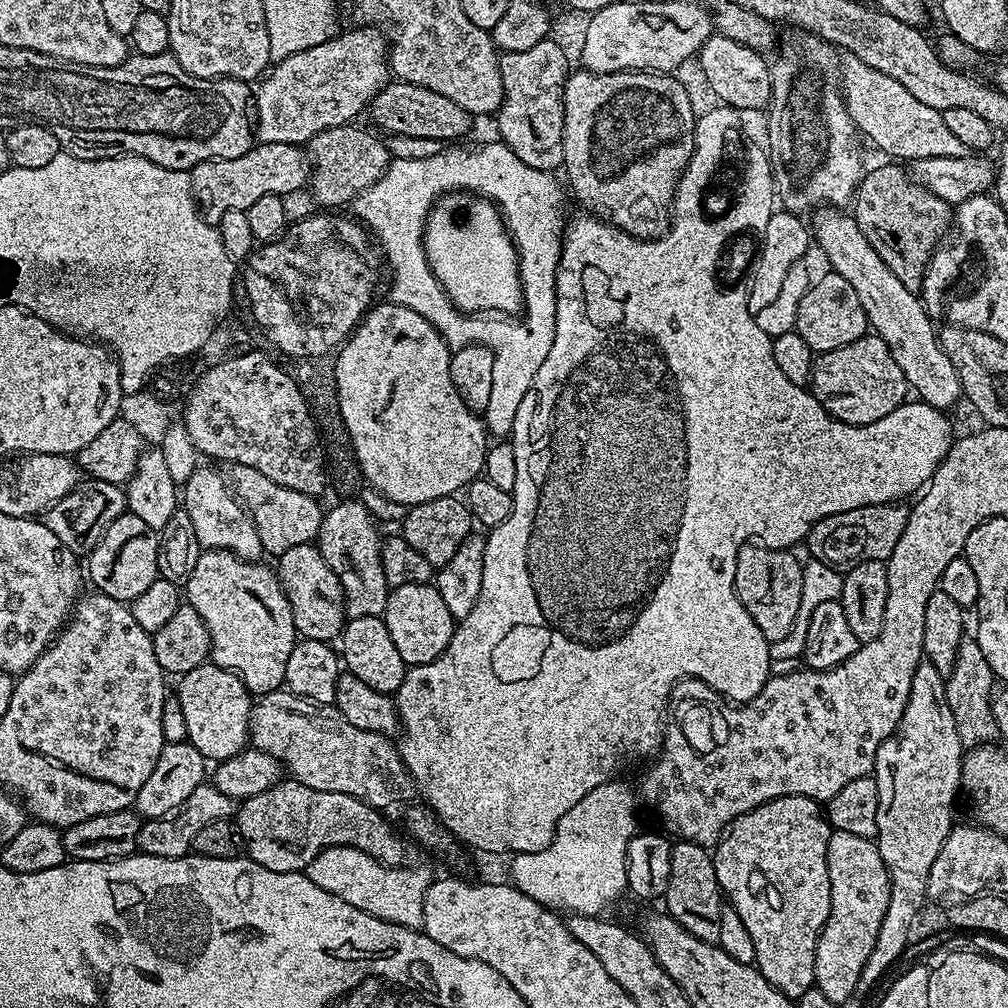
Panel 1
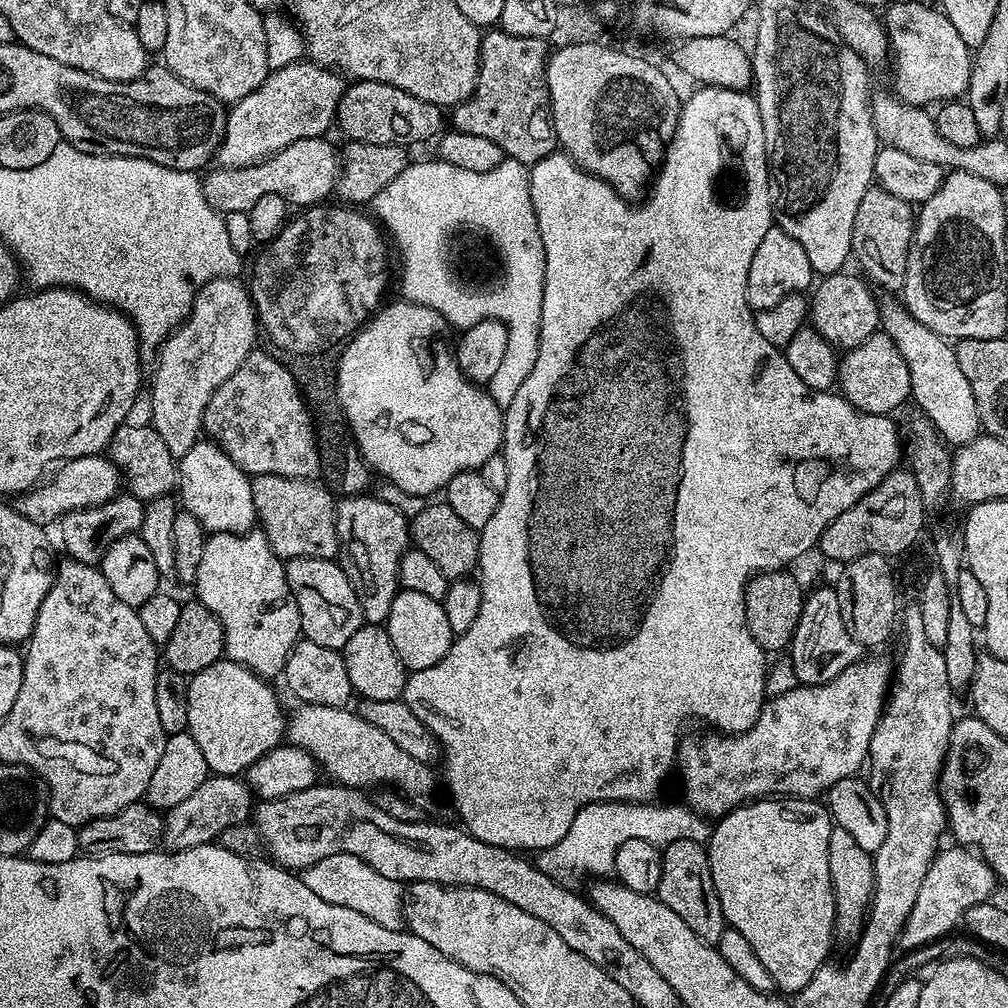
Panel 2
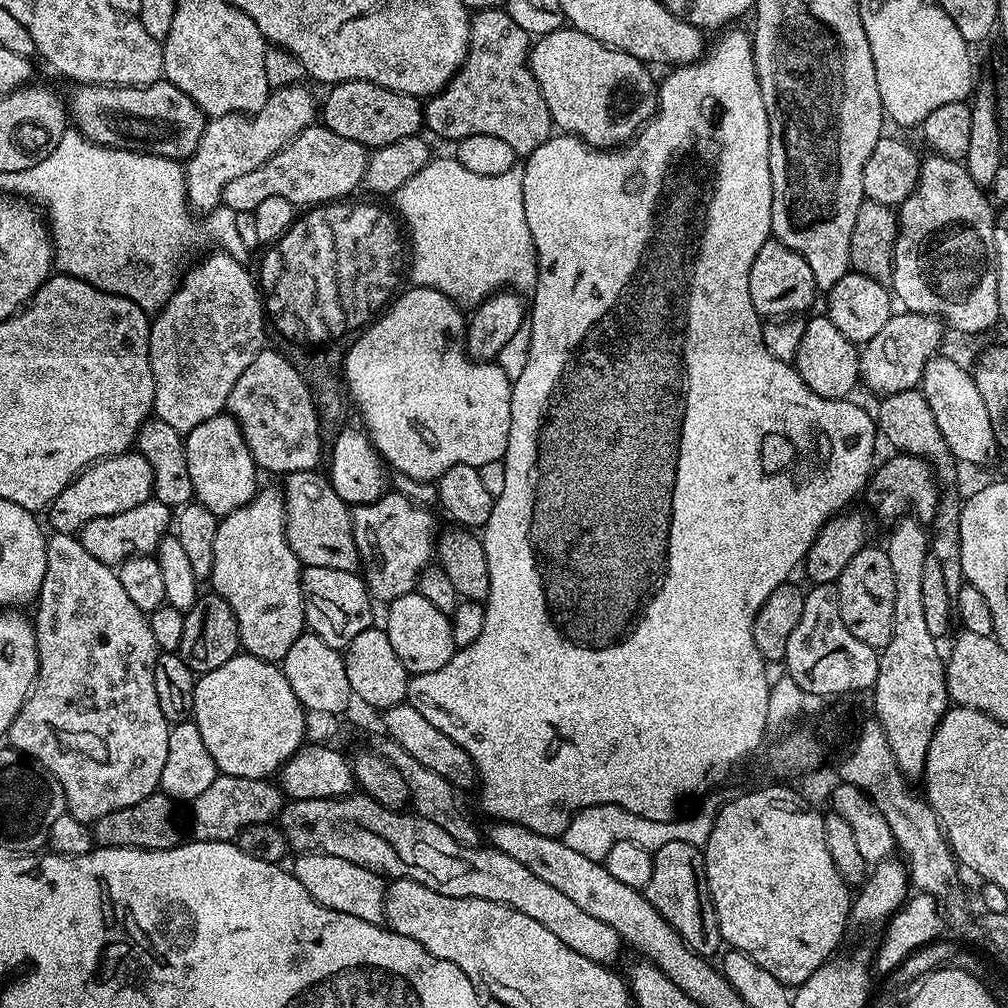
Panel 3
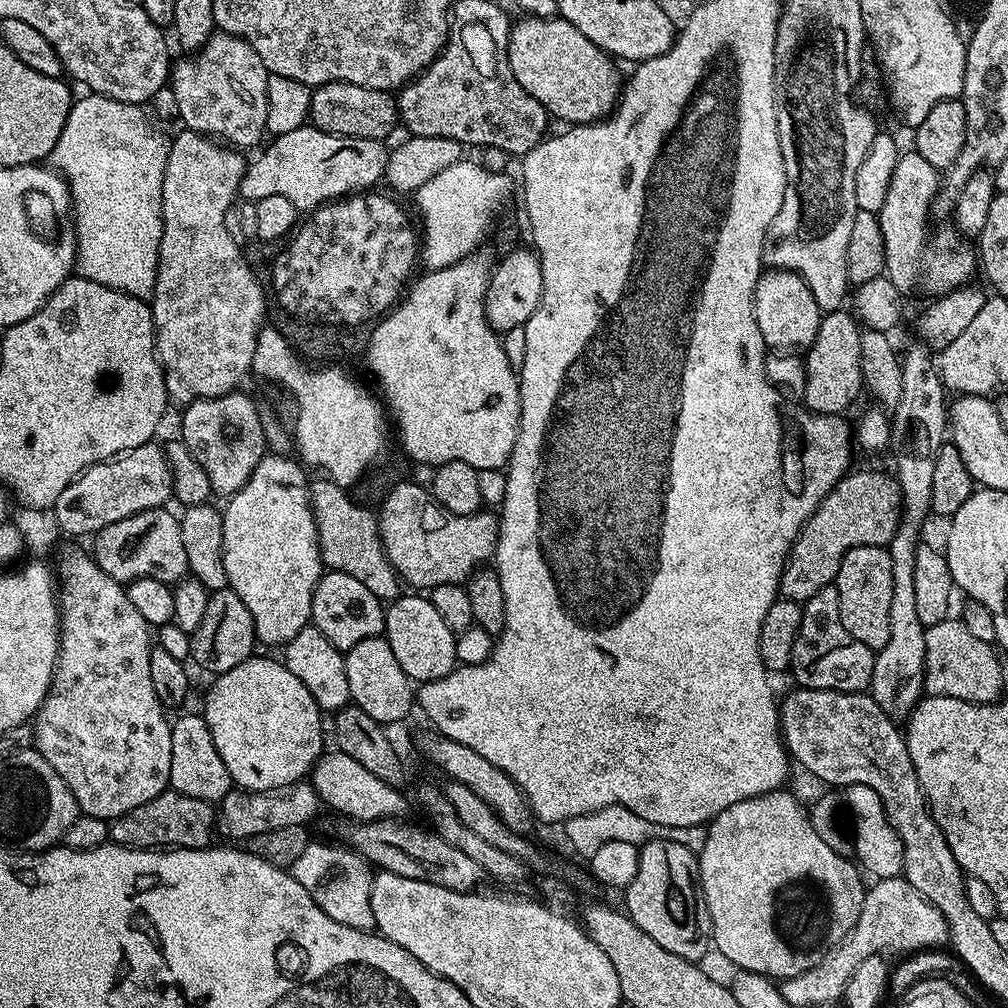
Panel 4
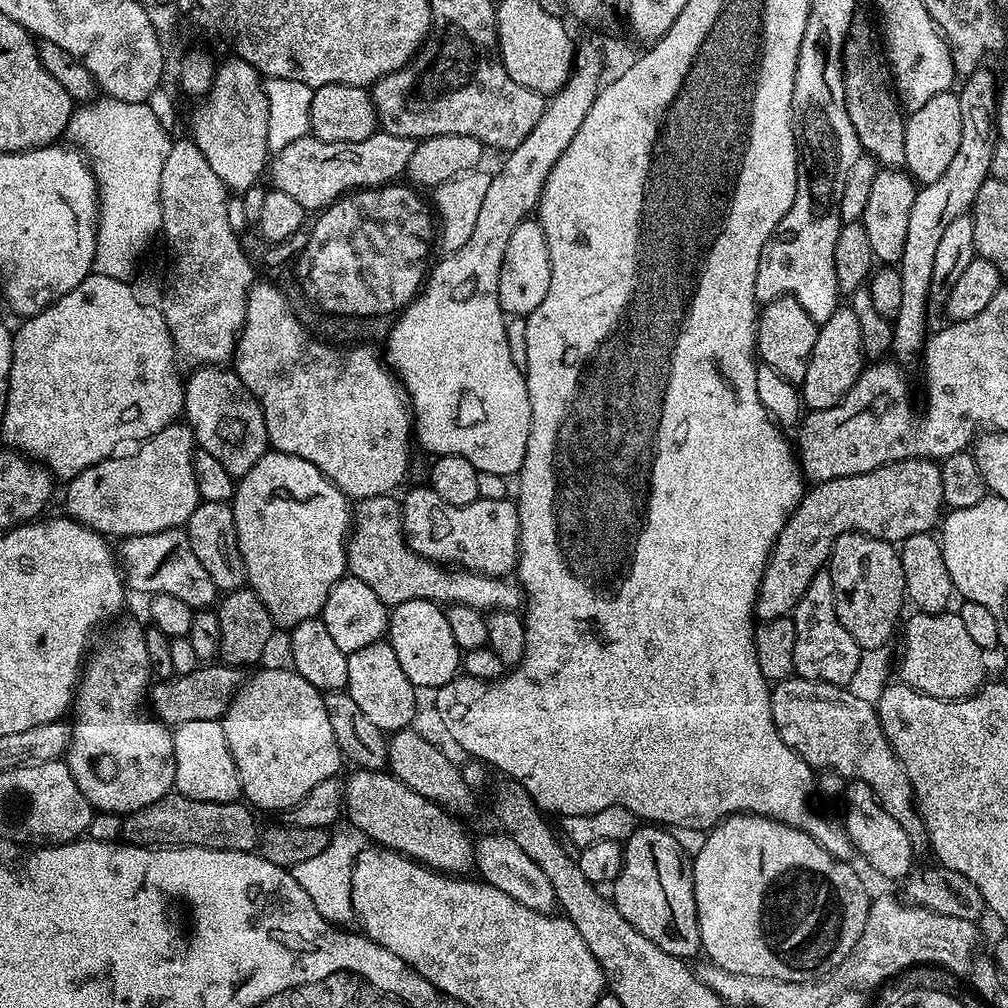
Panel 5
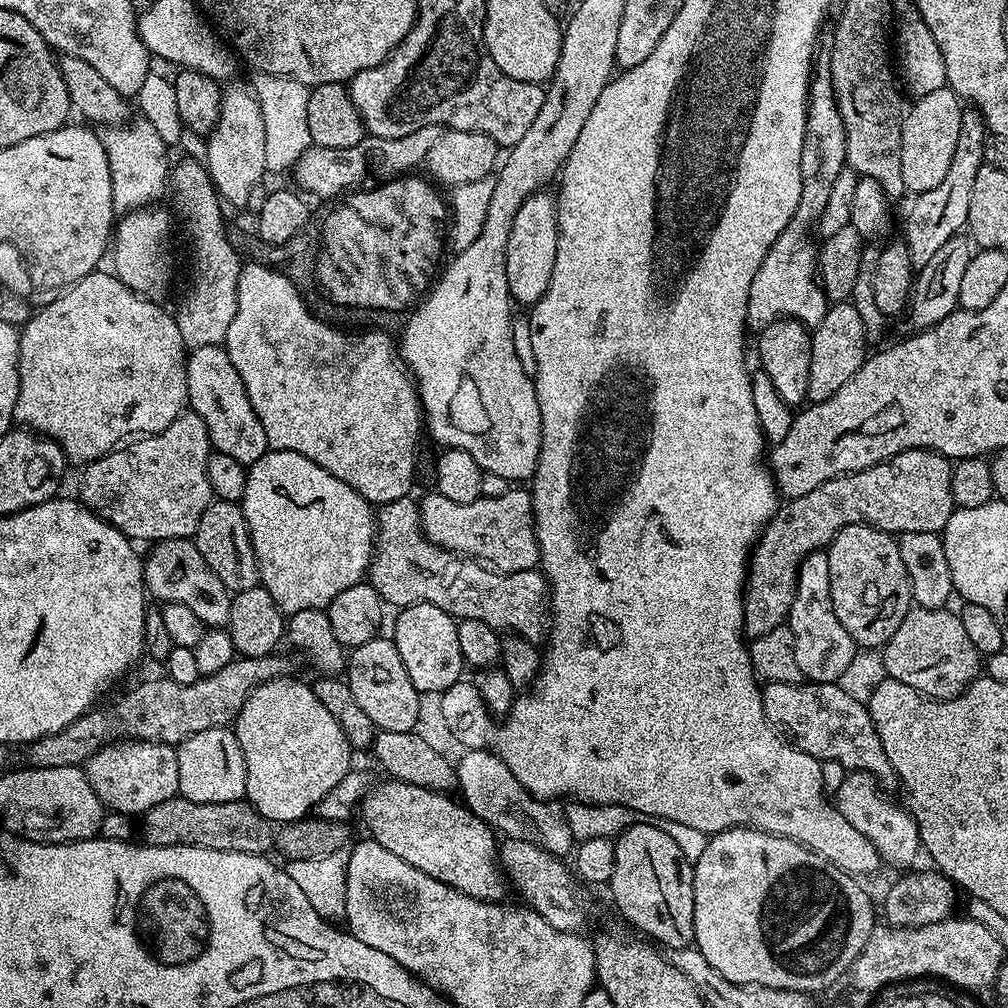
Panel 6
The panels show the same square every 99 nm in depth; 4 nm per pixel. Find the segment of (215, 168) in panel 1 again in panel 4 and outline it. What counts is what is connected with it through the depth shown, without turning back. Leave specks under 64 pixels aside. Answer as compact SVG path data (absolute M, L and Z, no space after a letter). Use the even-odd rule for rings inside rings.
M303 126L289 133L277 135L273 144L244 169L244 177L240 179L239 199L244 202L255 202L262 198L270 198L274 194L282 194L282 198L294 202L298 210L315 210L321 204L347 197L349 194L360 194L371 184L380 184L384 179L389 149L381 141L326 134L311 126Z

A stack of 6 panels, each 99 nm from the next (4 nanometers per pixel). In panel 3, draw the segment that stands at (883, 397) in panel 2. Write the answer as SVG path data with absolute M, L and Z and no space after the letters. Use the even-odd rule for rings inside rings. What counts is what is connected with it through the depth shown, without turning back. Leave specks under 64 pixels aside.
M907 310L897 311L874 338L859 349L860 377L872 392L880 392L881 397L905 392L908 388L916 388L924 375L924 363L937 355L940 344L941 321L935 316L918 314Z

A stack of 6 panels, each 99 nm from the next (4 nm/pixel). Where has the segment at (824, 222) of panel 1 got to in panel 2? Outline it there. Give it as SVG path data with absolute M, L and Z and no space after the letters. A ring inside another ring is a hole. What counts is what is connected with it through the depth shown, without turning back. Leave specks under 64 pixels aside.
M903 303L884 304L880 309L880 328L898 346L910 370L911 399L916 400L919 411L936 427L936 431L949 445L968 444L975 436L981 435L982 425L978 406L974 402L974 390L958 366L956 349L943 336L934 334L918 318L910 315Z

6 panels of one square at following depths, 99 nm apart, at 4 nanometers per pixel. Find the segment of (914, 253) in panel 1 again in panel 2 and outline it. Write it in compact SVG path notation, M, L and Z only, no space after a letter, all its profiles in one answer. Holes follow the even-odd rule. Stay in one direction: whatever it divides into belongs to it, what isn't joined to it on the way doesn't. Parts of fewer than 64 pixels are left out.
M879 186L868 188L866 194L862 194L858 214L854 214L852 231L852 256L860 263L859 271L873 285L881 284L899 293L904 286L908 247L912 245L912 233L915 231L913 205L907 204L902 198L894 198L894 194Z

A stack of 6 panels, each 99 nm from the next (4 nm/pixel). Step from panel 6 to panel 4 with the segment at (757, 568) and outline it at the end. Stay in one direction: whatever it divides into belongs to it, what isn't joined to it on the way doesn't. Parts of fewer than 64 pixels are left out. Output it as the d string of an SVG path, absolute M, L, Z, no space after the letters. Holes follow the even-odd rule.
M849 471L822 498L812 517L802 526L780 575L779 595L797 602L814 598L818 590L835 581L842 558L854 546L883 548L889 544L900 525L901 511L900 483L895 475Z

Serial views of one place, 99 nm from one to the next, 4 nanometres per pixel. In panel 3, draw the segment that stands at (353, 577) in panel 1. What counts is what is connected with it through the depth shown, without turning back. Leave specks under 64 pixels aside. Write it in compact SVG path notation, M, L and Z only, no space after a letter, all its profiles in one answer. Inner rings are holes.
M389 490L378 502L357 504L352 508L354 542L362 565L362 579L373 601L391 602L413 591L420 573L434 560L434 541L438 536L436 520L408 496Z

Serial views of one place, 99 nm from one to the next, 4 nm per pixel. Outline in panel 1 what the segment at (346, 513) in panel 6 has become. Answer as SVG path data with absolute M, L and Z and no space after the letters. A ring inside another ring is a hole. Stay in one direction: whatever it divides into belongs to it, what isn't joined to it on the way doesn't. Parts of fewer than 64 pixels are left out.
M201 551L198 566L194 566L194 574L190 574L186 585L186 600L194 606L194 610L198 610L198 614L202 614L202 622L206 622L206 630L210 630L211 663L239 676L252 694L275 692L284 684L286 661L290 659L290 650L294 650L298 633L290 602L269 565L267 568L264 562L243 560L229 552Z

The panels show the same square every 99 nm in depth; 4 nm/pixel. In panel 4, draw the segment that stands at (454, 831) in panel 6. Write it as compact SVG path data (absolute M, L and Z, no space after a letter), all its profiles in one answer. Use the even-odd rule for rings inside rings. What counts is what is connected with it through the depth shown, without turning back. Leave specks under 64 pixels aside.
M339 750L325 751L317 760L310 773L310 782L316 793L321 796L321 803L341 812L344 818L352 822L365 824L375 820L395 820L403 817L408 808L408 800L401 789L382 782L375 774L370 774L362 762L350 758L350 754Z

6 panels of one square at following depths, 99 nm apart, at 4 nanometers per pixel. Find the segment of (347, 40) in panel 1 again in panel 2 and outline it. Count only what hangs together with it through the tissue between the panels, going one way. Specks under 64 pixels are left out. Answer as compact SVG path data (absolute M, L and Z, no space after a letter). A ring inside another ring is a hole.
M307 63L288 64L277 72L276 69L269 71L262 86L258 86L258 90L246 94L246 98L237 100L231 105L224 137L214 157L219 167L245 168L251 164L259 164L261 160L267 160L269 156L273 156L302 138L324 136L327 128L337 123L340 102L344 99L346 91L345 77L339 71L326 68L323 64Z

